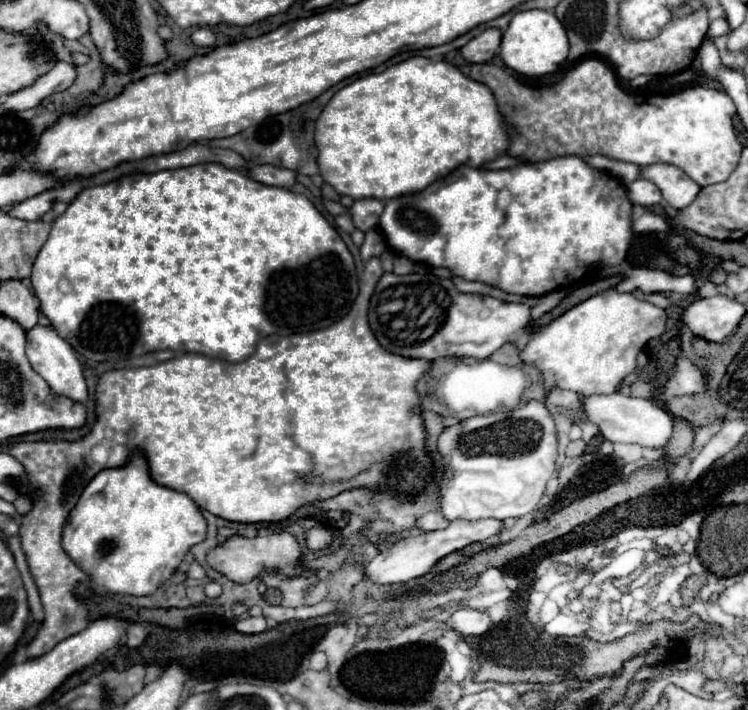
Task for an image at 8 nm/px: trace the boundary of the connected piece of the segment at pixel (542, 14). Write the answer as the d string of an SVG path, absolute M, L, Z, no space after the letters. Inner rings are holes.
M520 11L516 13L504 35L502 35L502 45L500 45L500 57L506 63L506 67L514 69L516 73L522 73L526 77L540 77L554 73L566 63L568 57L568 39L562 23L558 23L556 15L550 11Z

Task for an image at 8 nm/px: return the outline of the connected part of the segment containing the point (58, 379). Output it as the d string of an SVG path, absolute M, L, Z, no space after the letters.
M32 327L26 333L26 355L28 361L32 365L32 369L50 385L50 389L56 395L66 395L74 401L84 401L88 397L88 387L82 375L82 365L74 355L74 349L58 335L58 331L54 327Z

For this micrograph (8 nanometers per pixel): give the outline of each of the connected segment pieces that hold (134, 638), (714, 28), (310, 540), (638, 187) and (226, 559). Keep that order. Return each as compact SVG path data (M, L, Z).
M138 623L128 625L128 629L126 629L126 643L128 643L128 647L138 647L138 645L142 645L144 639L146 639L146 631Z
M716 19L716 21L710 23L704 39L706 39L706 41L712 41L712 39L716 39L716 37L720 37L720 35L728 35L728 33L730 33L728 21L726 21L726 19Z
M312 527L306 531L306 549L320 551L332 545L332 533L324 527Z
M648 179L632 181L630 185L626 185L626 193L628 193L628 199L632 203L644 205L644 207L652 207L652 205L658 205L662 201L662 193Z
M274 533L274 535L266 535L266 537L228 537L224 543L220 543L218 547L214 547L212 551L208 551L206 559L208 565L212 569L216 569L218 573L226 575L228 579L236 581L236 583L248 583L250 579L254 579L258 573L268 571L268 569L280 569L282 575L300 575L300 573L308 573L302 569L296 569L298 563L298 543L290 533Z

